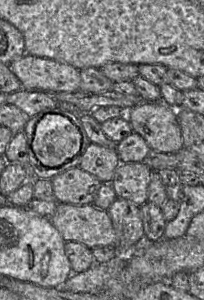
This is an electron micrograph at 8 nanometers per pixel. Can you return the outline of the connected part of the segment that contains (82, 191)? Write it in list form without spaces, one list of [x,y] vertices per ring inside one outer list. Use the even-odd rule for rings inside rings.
[[[78,166],[56,175],[51,182],[54,199],[58,203],[74,205],[92,204],[103,184]]]

